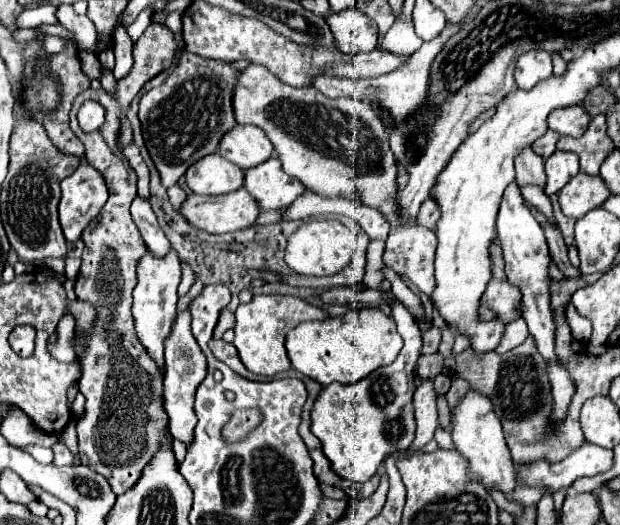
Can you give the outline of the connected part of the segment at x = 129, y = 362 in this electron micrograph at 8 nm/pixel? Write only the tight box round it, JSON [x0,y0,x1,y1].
[70,23,178,495]

